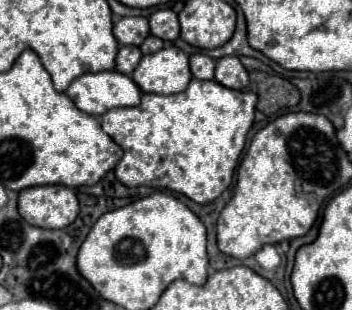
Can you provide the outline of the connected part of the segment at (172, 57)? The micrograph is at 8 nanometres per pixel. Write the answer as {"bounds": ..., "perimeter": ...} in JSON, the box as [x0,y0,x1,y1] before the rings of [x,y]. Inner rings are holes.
{"bounds":[131,46,191,94],"perimeter":[[[177,46],[161,48],[153,54],[143,56],[131,78],[143,92],[153,94],[183,92],[191,80],[189,58]]]}

